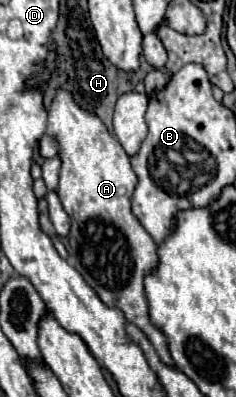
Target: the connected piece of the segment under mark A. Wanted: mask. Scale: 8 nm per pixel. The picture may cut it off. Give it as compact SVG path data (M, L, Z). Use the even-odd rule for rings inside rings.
M63 90L57 92L57 96L51 104L47 132L51 136L55 136L61 146L59 158L63 160L63 166L59 172L57 194L61 198L65 212L71 218L69 264L79 270L83 280L99 294L99 298L105 306L113 306L113 308L123 310L125 318L131 324L139 326L139 330L143 330L143 334L147 334L149 342L155 346L155 352L159 354L159 358L163 358L163 362L167 362L167 366L175 366L175 362L169 354L167 336L163 334L161 328L157 328L151 322L149 310L147 310L147 298L143 294L143 274L147 274L147 270L155 270L155 262L159 262L159 256L155 254L157 244L153 242L151 234L147 234L147 230L143 230L143 226L139 226L139 220L135 218L135 214L131 214L131 194L135 190L137 178L135 178L135 172L131 170L129 156L121 148L119 140L107 132L105 124L97 116L81 110L73 102L71 94L63 92Z

